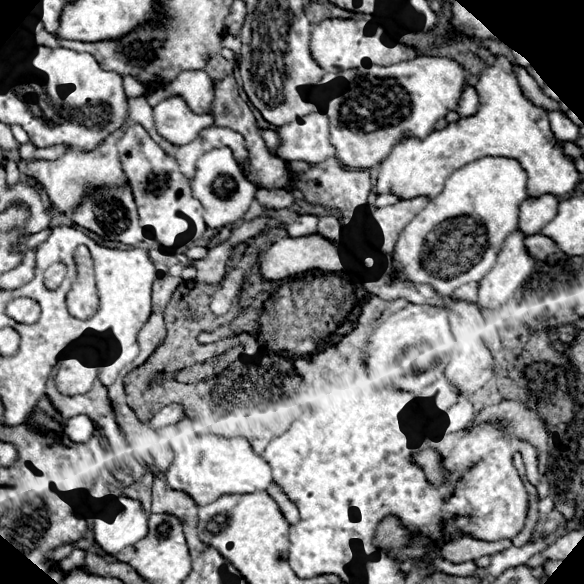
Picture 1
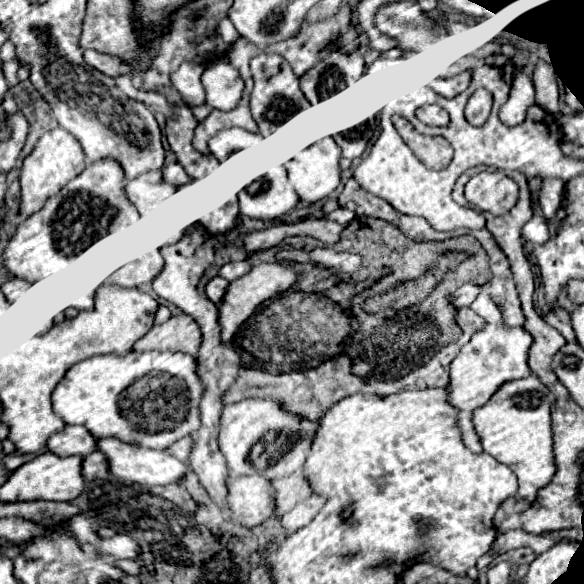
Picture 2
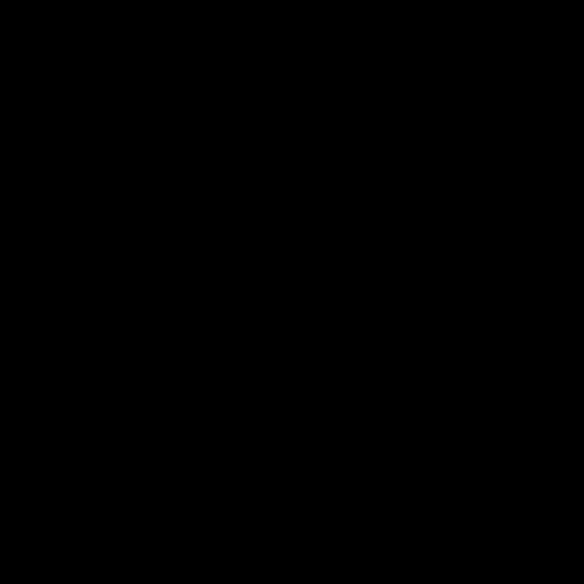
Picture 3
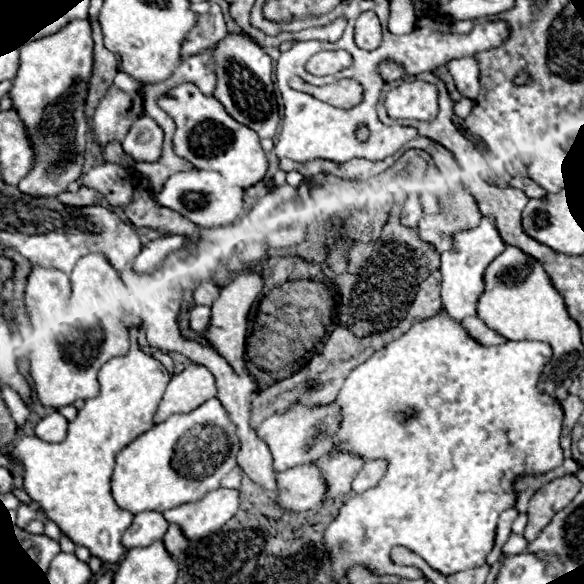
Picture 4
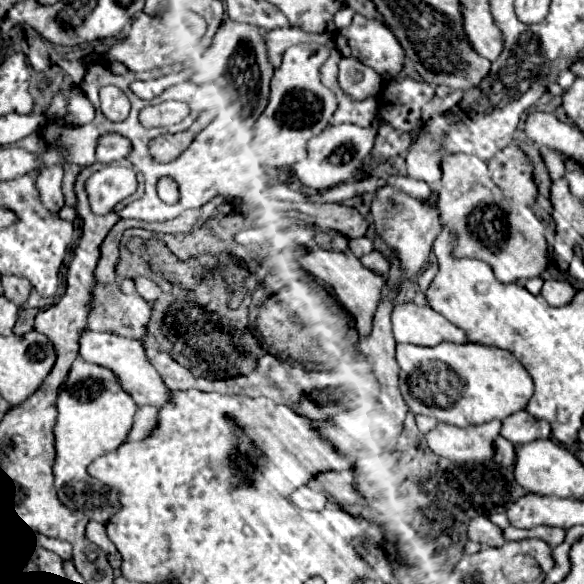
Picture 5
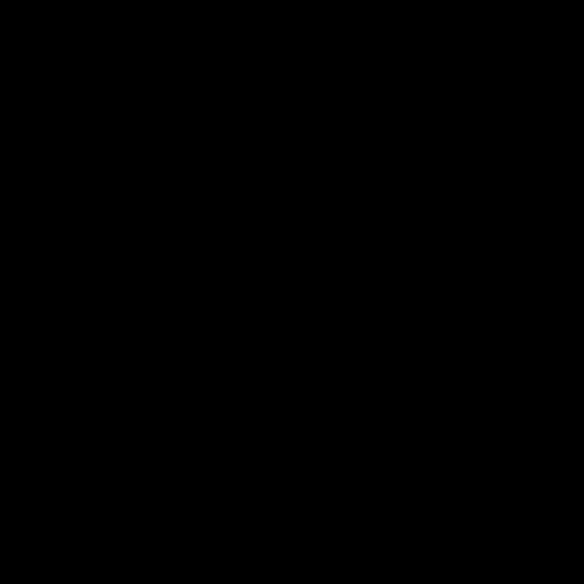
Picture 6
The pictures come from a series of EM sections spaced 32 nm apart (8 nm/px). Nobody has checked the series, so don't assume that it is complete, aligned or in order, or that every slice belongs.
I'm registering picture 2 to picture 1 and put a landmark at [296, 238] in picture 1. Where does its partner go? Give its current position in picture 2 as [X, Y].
[250, 274]

